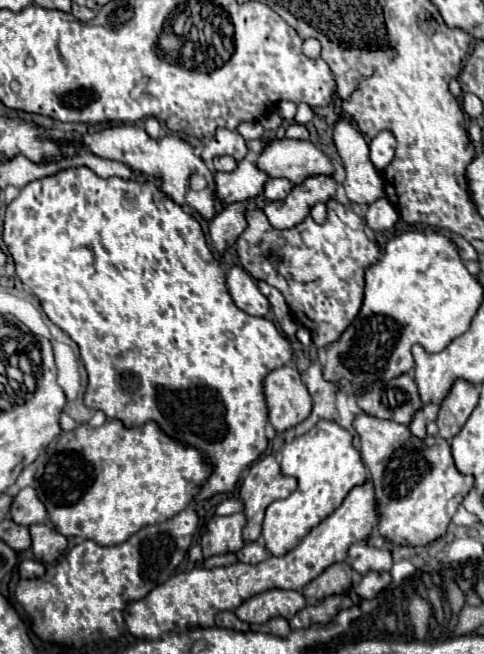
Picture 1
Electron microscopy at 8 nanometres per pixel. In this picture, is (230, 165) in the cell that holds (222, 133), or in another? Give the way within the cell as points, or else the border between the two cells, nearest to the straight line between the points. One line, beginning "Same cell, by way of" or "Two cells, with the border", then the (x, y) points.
Two cells, with the border (213, 168), (212, 161), (219, 156), (232, 156), (232, 159), (235, 159), (238, 163)

